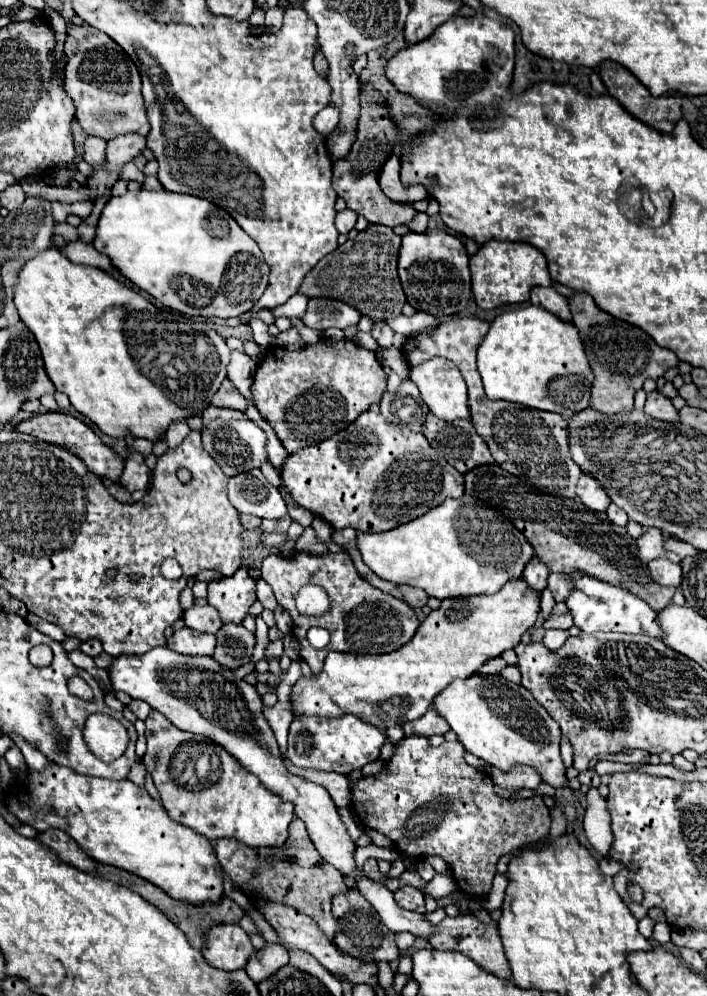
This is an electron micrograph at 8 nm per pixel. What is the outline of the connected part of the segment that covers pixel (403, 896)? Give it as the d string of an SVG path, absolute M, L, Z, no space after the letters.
M404 886L400 888L398 892L394 892L394 898L396 902L406 908L406 910L412 910L412 912L420 912L424 914L426 908L424 908L424 894L420 890L416 890L414 886Z

